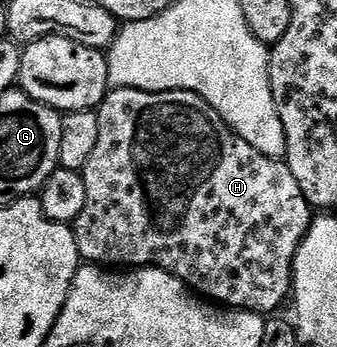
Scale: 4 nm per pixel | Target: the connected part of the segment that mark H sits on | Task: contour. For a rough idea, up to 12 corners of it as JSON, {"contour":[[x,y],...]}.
{"contour":[[112,88],[88,264],[287,299],[314,214],[189,90]]}

